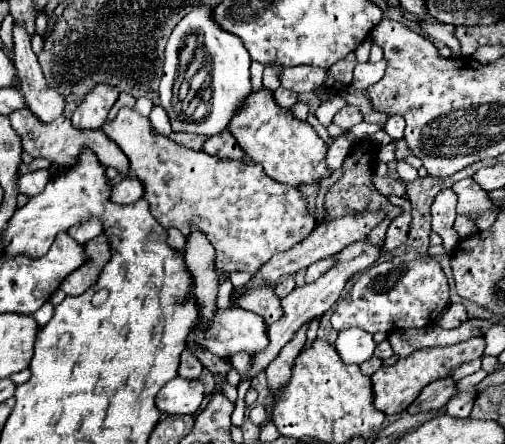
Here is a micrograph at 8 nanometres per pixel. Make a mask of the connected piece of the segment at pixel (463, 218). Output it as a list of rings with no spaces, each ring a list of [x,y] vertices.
[[[457,215],[455,223],[453,223],[453,229],[457,231],[457,235],[459,235],[461,239],[467,239],[467,237],[479,233],[479,229],[475,227],[473,215],[471,215],[471,217],[469,217],[469,215]]]

